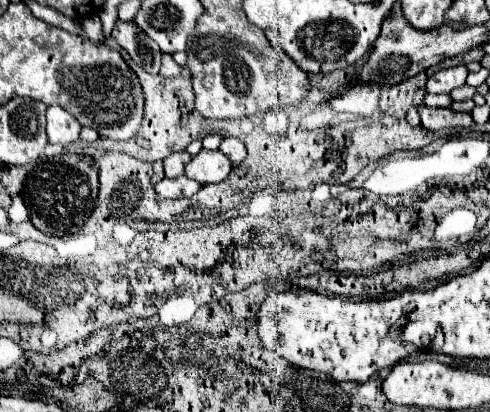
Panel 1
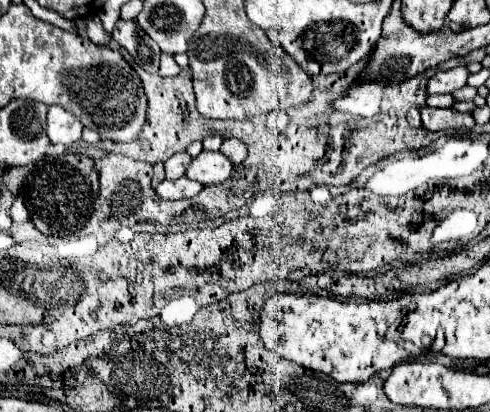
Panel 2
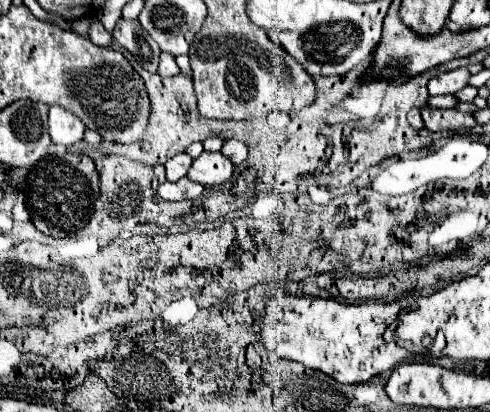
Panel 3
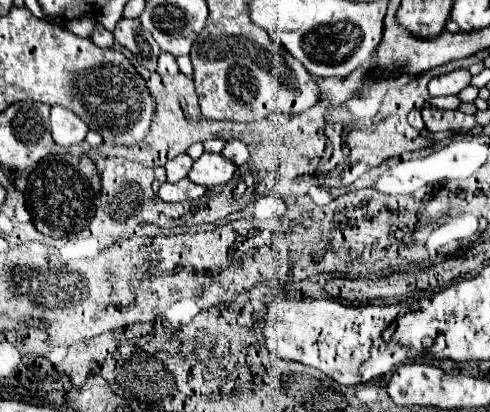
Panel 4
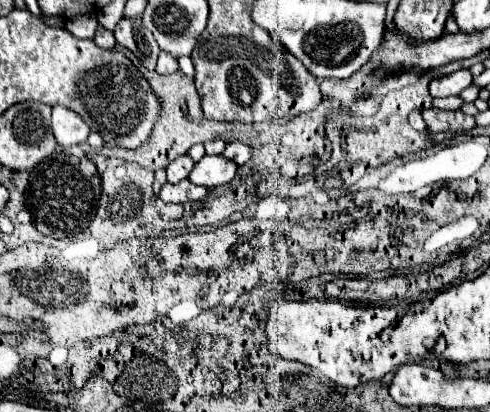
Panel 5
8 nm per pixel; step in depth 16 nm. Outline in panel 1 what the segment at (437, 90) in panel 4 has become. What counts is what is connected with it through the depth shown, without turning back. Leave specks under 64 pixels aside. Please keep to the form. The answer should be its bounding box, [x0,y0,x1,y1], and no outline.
[426,66,468,94]

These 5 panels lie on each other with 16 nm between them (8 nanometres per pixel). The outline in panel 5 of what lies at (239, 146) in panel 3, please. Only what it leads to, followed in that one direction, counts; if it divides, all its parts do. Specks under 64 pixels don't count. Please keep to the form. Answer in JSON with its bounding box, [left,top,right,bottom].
[224,142,252,166]

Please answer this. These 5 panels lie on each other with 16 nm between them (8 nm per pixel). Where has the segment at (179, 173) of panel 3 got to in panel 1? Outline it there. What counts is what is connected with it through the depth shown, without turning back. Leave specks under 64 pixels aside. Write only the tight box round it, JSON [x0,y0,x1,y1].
[164,152,192,178]

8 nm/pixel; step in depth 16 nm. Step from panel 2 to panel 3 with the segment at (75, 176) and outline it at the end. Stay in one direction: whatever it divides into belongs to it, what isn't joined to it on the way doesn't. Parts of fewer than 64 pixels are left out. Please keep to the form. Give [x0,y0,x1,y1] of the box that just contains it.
[24,154,100,238]

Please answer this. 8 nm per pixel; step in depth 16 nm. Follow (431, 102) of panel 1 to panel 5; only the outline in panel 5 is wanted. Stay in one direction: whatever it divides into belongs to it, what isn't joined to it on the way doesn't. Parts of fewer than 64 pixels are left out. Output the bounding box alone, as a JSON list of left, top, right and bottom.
[434,98,464,110]

